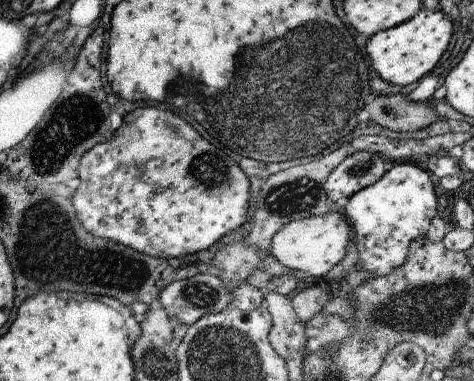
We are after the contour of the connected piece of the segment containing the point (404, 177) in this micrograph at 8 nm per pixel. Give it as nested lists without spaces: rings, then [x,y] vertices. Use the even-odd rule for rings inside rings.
[[[405,163],[405,165],[394,165],[375,183],[354,193],[348,198],[348,203],[341,211],[351,227],[362,269],[381,277],[396,270],[396,267],[408,258],[409,246],[415,237],[426,235],[431,219],[437,213],[437,197],[435,197],[435,187],[427,170],[424,167]]]

